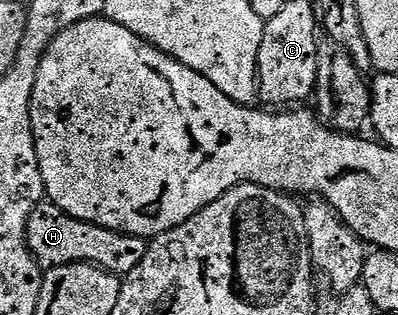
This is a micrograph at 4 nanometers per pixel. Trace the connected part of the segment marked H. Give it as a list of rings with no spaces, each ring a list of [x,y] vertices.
[[[51,203],[36,206],[28,224],[28,246],[41,270],[53,269],[55,265],[96,265],[107,273],[123,279],[128,276],[146,255],[149,242],[143,237],[119,233],[94,223],[86,223]]]

